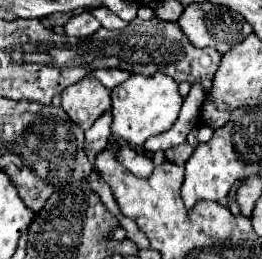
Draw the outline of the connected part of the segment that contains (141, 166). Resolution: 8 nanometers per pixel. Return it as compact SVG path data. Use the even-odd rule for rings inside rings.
M121 146L117 152L117 160L137 178L147 178L153 172L151 158L143 158L143 154L137 154L131 146Z

